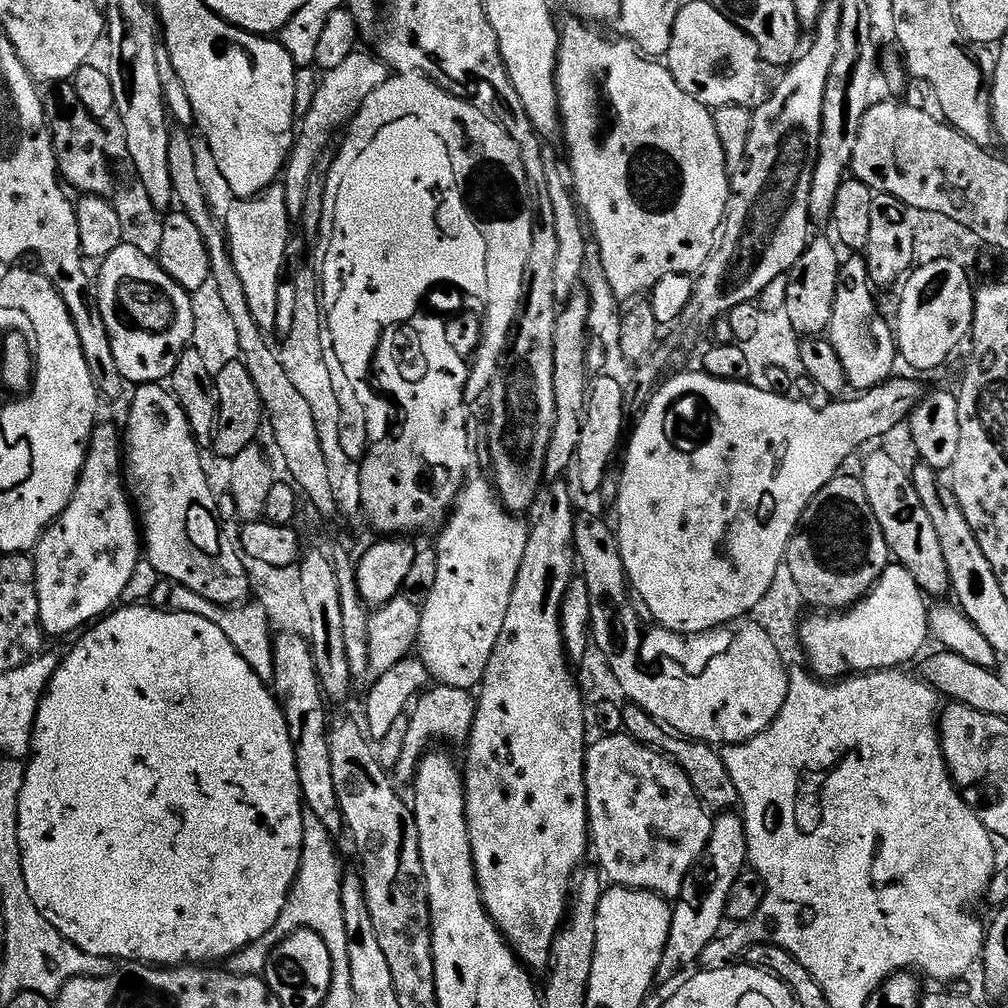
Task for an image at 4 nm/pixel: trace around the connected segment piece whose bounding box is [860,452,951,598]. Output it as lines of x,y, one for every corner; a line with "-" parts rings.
876,452
867,458
860,479
885,534
890,553
897,563
908,569
929,597
942,598
946,594
949,595
949,566
946,564
940,537
929,512
926,511
926,506
922,503
922,498
918,495
909,469
906,470
894,457
884,452

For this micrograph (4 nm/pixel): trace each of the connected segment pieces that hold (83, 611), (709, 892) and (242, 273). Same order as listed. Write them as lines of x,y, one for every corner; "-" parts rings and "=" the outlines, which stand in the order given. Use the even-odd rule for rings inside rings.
97,423
89,438
82,482
77,485
64,512
47,526
34,547
40,627
49,637
79,633
97,618
113,611
123,601
126,586
142,559
142,528
126,487
125,464
121,429
112,424
=
732,810
725,811
715,817
708,848
699,864
692,869
692,875
684,883
684,888
675,901
670,934
658,973
659,983
670,983
687,964
692,964
695,960
697,963
703,957
706,946
710,946
721,935
720,927
726,924
728,914
730,890
734,890
734,882
738,882
748,867
748,831
743,815
=
273,186
267,192
250,200
237,199
231,207
230,216
223,220
228,237
228,251
232,253
234,270
242,278
242,290
246,290
246,302
254,322
265,334
277,327
278,288
284,272
284,259
289,259
288,245
288,192
282,186

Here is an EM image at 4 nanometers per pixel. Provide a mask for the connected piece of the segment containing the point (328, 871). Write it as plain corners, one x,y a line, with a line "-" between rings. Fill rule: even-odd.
311,814
304,817
304,849
300,859
300,872
292,884
292,893
288,896
288,904
282,910
278,922
258,942
235,952
226,961
227,971
235,976
260,976
268,967
268,955
279,946
290,934
299,928
310,928
317,932
328,943
330,952
336,952
336,964
340,964
340,976
344,976
344,992
348,992
348,970
350,954
346,938
346,918
342,910
342,867
336,857
333,837

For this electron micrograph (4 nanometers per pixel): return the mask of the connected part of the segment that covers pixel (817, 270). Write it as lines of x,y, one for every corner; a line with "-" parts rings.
813,239
786,276
788,285
784,288
784,308
788,311
792,332
804,338
816,338
827,333
834,314
834,294
838,290
842,256
836,253
837,245
833,244
828,240

